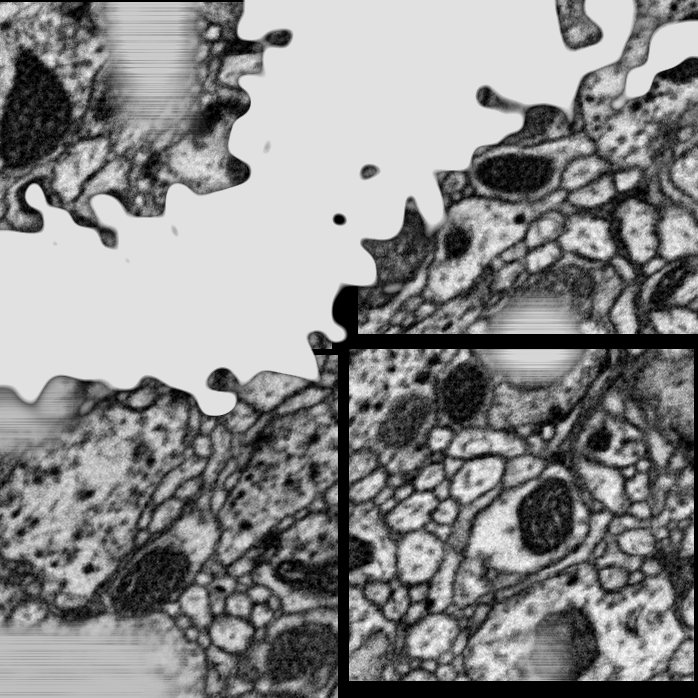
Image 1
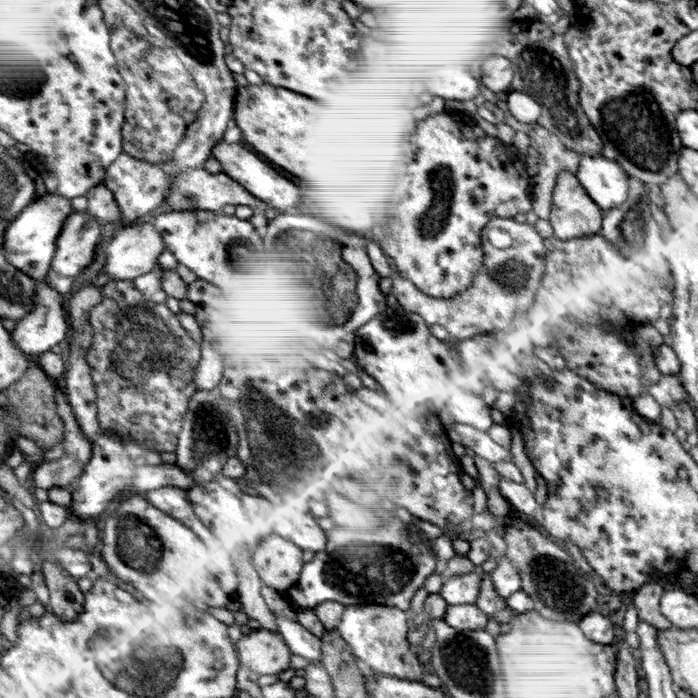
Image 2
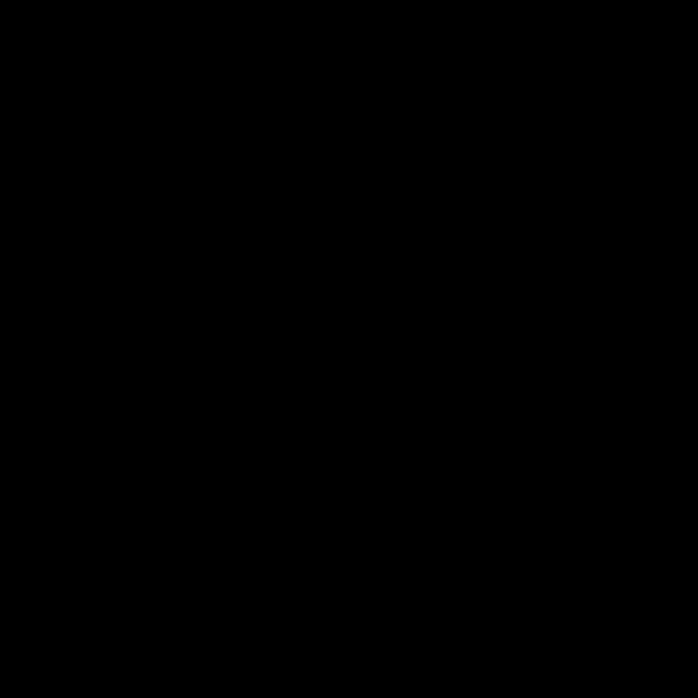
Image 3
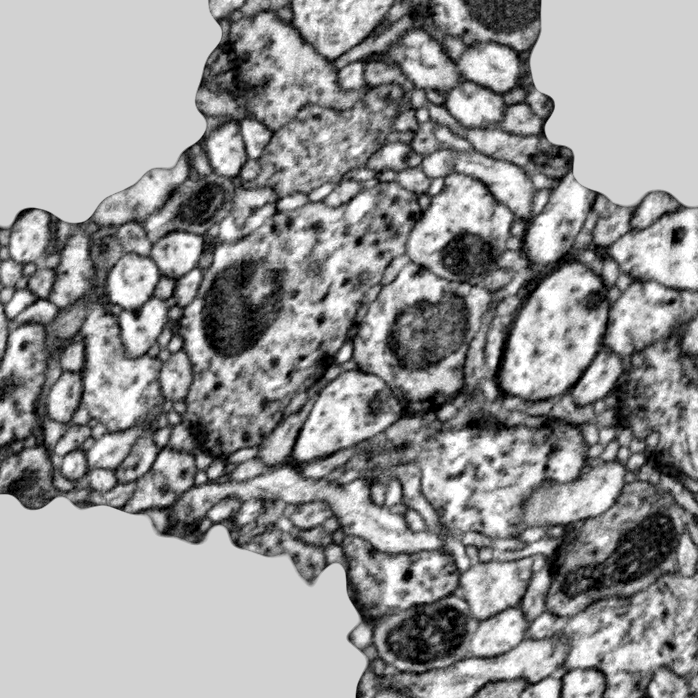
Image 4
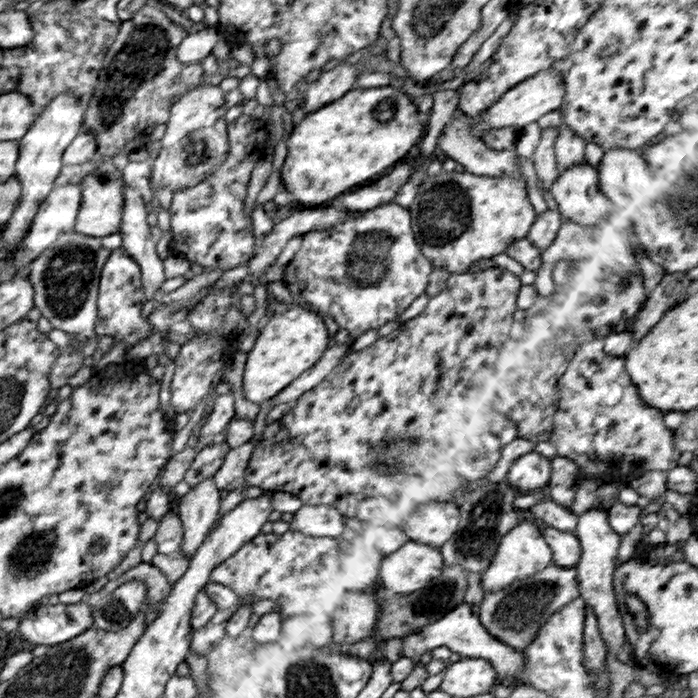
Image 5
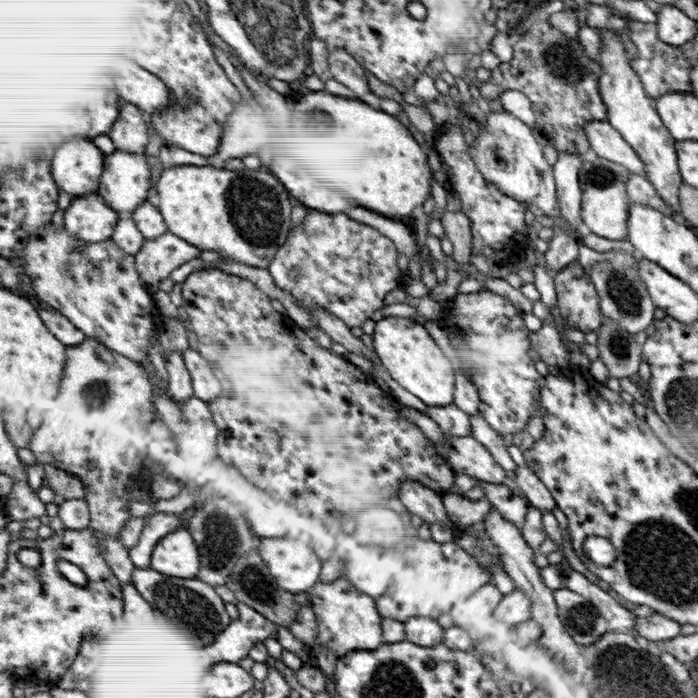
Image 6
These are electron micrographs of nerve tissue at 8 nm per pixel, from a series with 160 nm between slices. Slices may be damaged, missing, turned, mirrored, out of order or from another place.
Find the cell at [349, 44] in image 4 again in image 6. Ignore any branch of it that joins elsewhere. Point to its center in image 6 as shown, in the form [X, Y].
[1, 340]

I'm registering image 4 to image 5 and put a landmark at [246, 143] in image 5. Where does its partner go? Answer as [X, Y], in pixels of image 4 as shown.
[551, 452]

